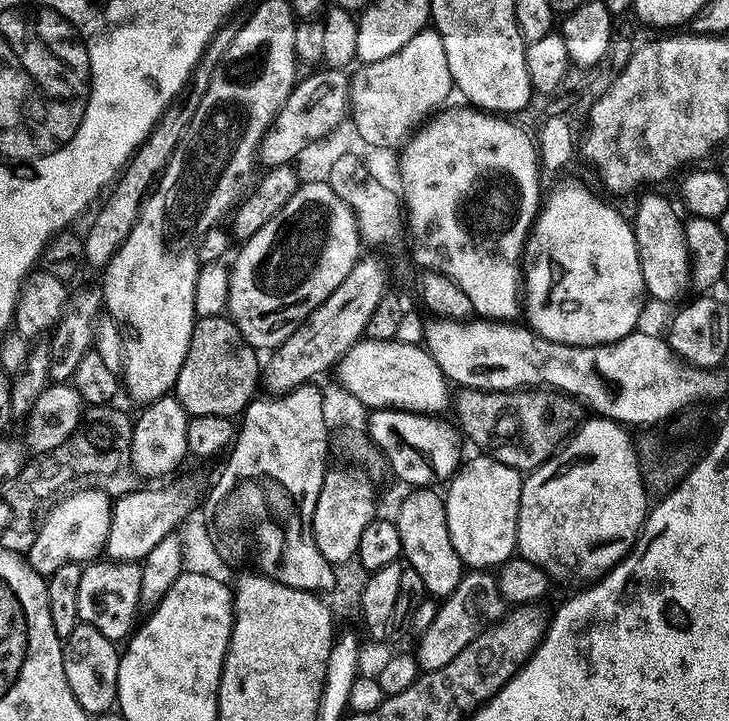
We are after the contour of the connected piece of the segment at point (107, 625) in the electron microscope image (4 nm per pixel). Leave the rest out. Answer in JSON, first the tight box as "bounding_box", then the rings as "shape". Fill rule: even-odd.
{"bounding_box":[78,562,142,642],"shape":[[[88,562],[83,565],[82,583],[78,586],[78,618],[106,634],[113,642],[124,642],[137,627],[136,611],[142,608],[140,587],[142,574],[136,562]],[[121,640],[121,641],[120,641]]]}

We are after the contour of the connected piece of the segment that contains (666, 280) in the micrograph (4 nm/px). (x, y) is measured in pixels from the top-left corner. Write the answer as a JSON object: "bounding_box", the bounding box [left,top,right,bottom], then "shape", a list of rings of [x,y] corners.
{"bounding_box":[631,196,690,300],"shape":[[[664,196],[639,197],[636,220],[631,221],[636,236],[638,258],[642,266],[642,278],[647,295],[656,300],[676,300],[690,288],[690,261],[684,237],[685,221],[680,220],[676,208]]]}

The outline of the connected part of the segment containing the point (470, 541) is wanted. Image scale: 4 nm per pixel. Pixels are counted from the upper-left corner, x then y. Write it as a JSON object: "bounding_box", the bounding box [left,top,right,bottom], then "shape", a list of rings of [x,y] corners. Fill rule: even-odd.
{"bounding_box":[444,454,522,570],"shape":[[[476,454],[472,461],[461,463],[457,473],[447,485],[448,492],[444,496],[444,509],[448,519],[450,542],[458,554],[461,564],[472,570],[492,570],[513,559],[516,547],[516,531],[518,530],[518,514],[522,498],[522,472],[495,460],[492,454]]]}

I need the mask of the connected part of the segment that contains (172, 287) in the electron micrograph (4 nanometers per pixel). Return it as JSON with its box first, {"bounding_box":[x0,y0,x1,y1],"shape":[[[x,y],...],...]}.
{"bounding_box":[103,214,199,405],"shape":[[[143,214],[108,267],[103,269],[103,307],[118,325],[123,340],[122,380],[126,385],[126,392],[128,388],[129,394],[137,400],[137,405],[150,404],[160,396],[169,395],[176,387],[178,370],[182,370],[182,362],[190,346],[192,328],[198,319],[194,310],[194,282],[199,269],[176,268],[176,264],[172,264],[172,256],[164,256],[164,248],[160,248],[160,219],[156,215]]]}

